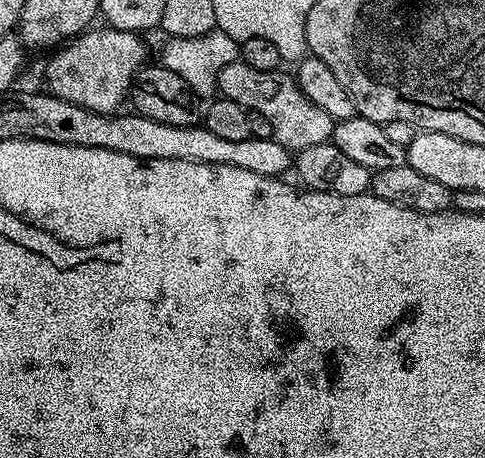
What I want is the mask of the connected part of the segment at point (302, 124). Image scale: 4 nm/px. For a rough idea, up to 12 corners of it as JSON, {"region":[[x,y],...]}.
{"region":[[238,61],[219,73],[224,98],[267,117],[296,153],[330,142],[334,119],[296,78]]}

